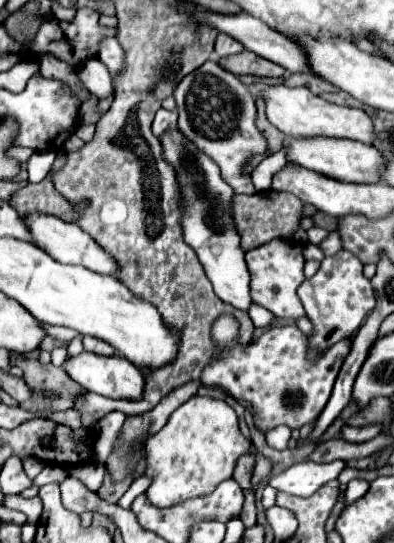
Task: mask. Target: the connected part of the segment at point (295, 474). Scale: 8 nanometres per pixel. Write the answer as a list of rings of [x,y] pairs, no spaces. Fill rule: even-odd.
[[[333,460],[329,464],[299,462],[287,468],[285,472],[271,476],[267,480],[267,486],[273,486],[275,490],[281,490],[281,492],[289,492],[293,496],[311,496],[325,482],[335,480],[343,468],[345,468],[343,460]]]

